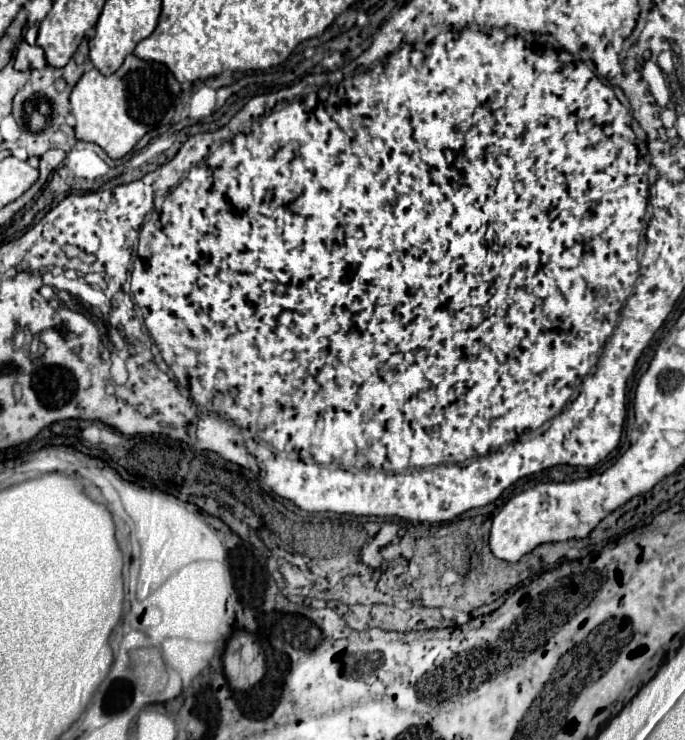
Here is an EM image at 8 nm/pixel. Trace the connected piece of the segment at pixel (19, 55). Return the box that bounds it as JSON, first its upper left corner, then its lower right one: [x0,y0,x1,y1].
[14,40,46,70]

